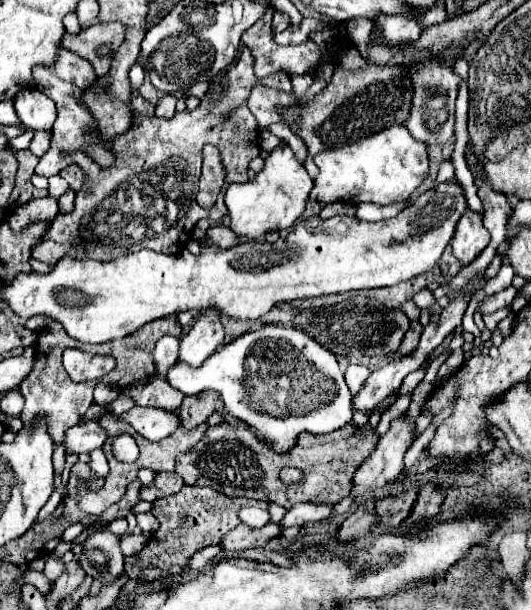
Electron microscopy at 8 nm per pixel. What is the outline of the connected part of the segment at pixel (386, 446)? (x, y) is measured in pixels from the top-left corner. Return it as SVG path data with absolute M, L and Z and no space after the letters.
M404 417L392 421L390 431L378 441L368 461L354 473L350 491L354 499L368 495L372 489L384 489L400 475L404 467L404 451L412 441L412 431L414 423L408 423Z

